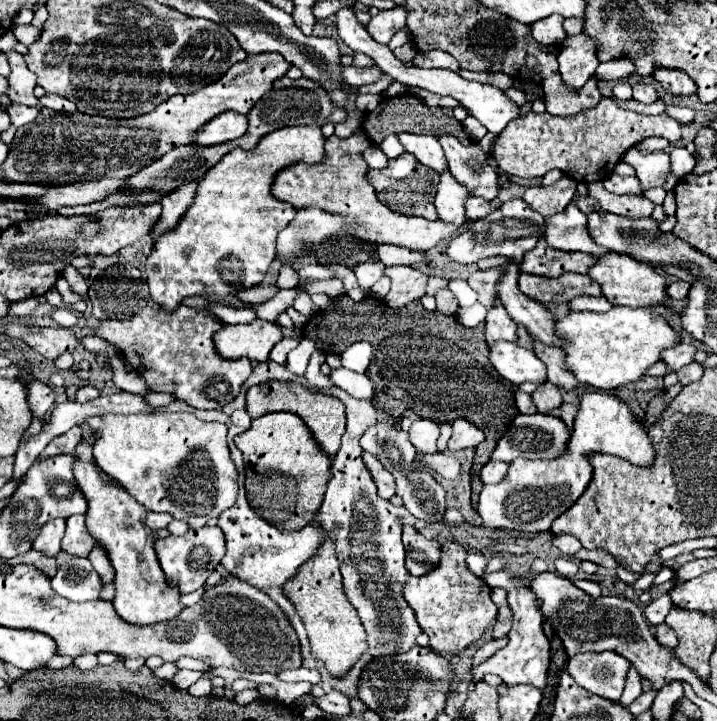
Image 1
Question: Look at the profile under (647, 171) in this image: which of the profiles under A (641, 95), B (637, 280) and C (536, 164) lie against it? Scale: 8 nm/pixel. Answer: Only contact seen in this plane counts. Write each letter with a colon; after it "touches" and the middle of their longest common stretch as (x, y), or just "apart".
A: apart
B: apart
C: touches (626, 151)

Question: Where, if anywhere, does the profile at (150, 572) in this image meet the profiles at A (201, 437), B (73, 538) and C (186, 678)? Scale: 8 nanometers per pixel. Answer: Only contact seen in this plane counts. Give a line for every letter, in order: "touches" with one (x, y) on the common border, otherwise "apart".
A: touches (131, 495)
B: touches (87, 530)
C: apart

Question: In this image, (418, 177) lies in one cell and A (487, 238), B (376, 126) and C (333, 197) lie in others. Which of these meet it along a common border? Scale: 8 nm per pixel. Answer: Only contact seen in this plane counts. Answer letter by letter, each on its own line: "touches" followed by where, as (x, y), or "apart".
A: apart
B: apart
C: touches (389, 207)

